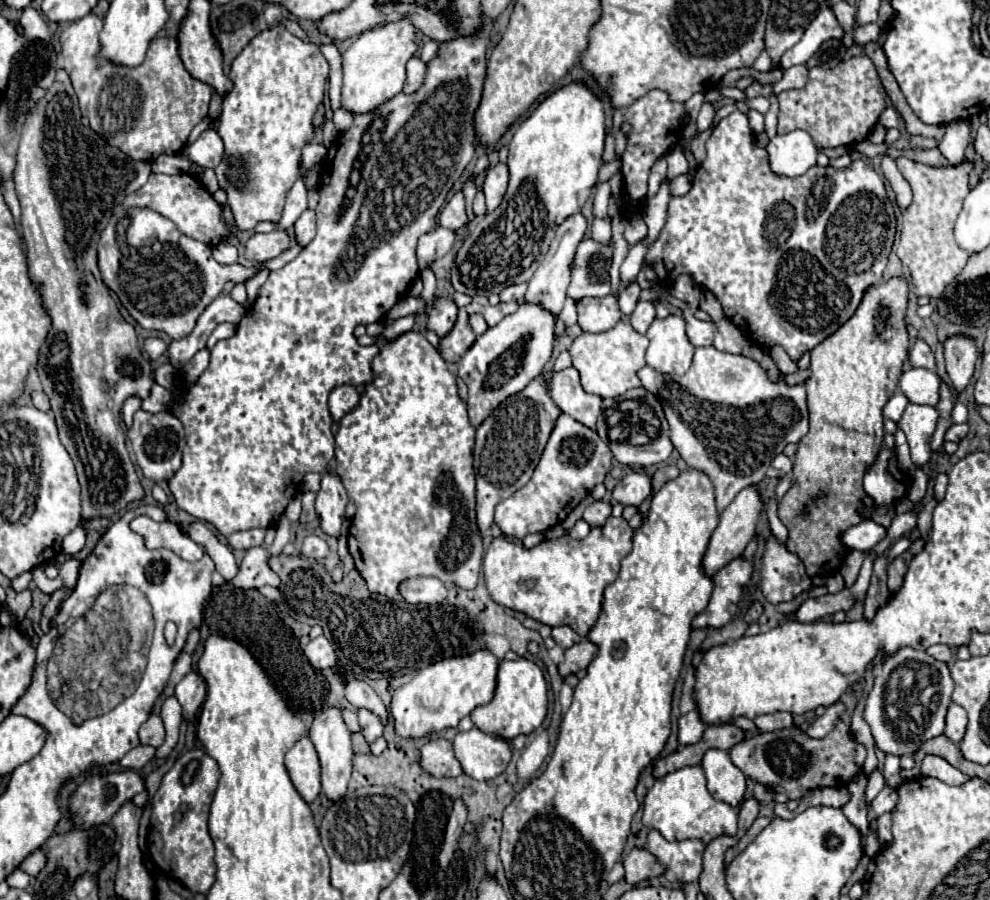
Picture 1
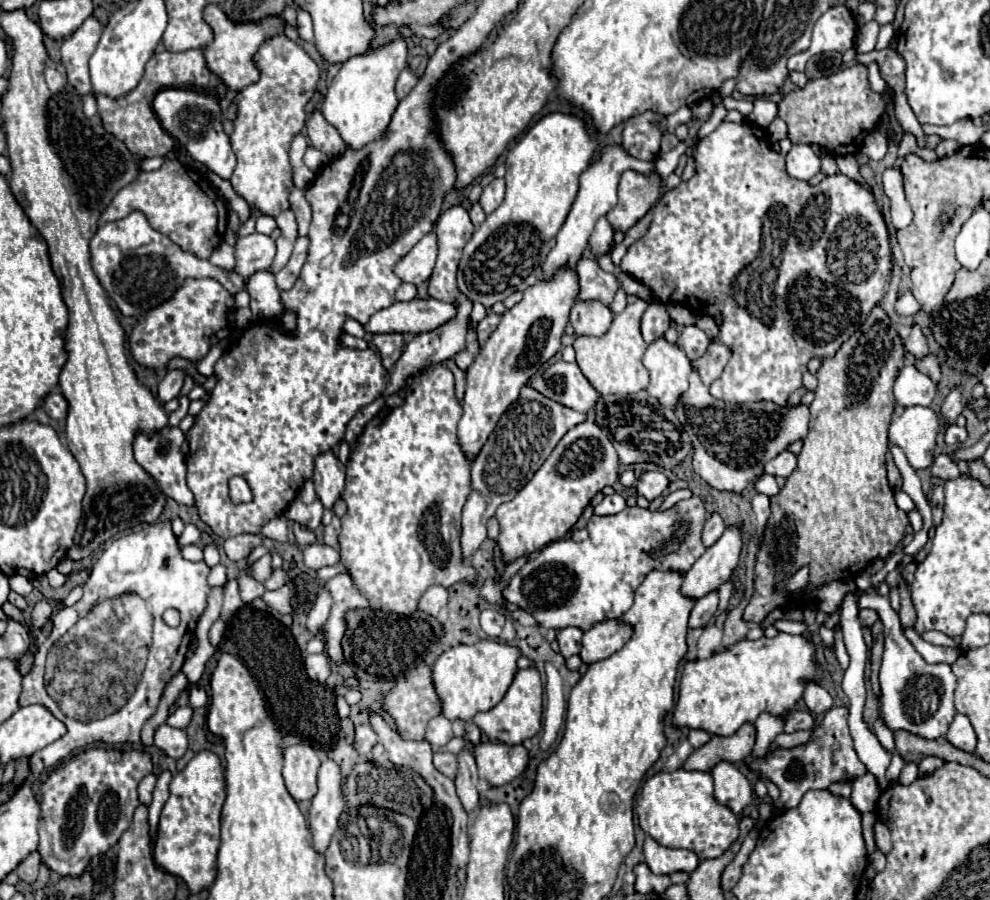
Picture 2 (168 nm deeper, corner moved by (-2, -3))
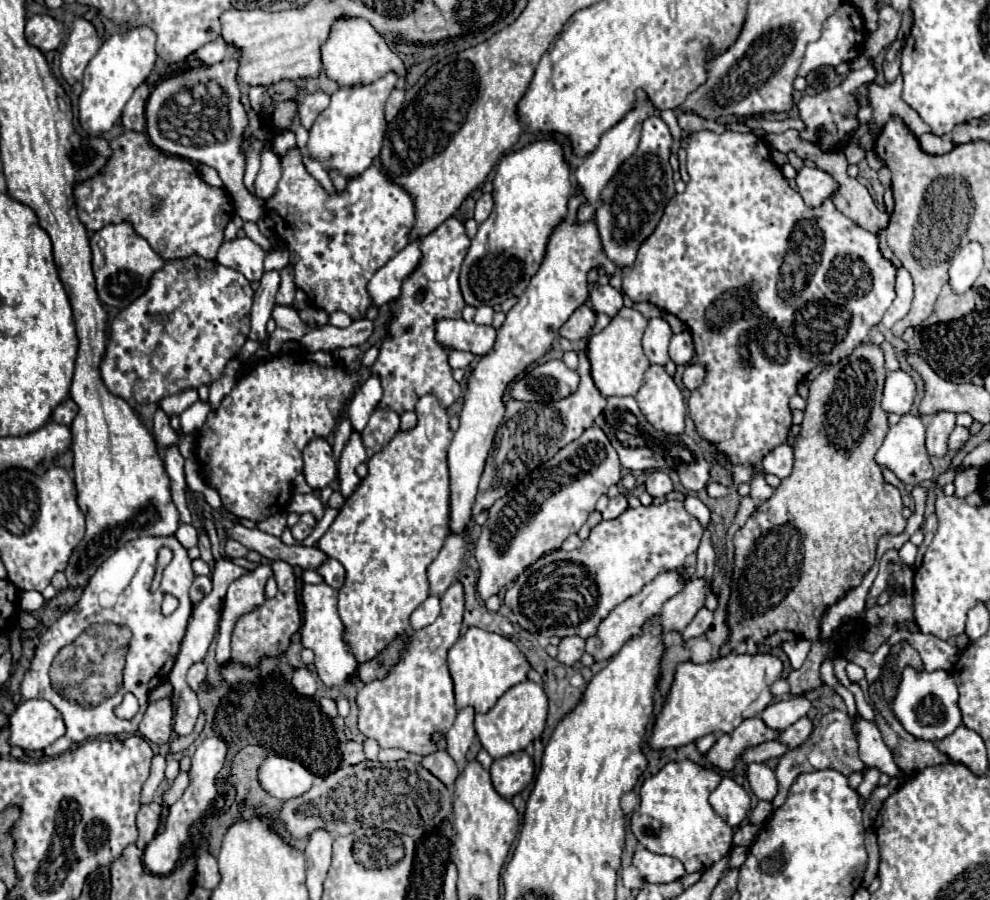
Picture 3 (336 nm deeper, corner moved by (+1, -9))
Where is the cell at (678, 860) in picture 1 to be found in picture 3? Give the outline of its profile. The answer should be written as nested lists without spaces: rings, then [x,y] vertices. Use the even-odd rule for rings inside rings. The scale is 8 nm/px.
[[[638,849],[634,853],[632,865],[638,869],[640,877],[648,883],[672,883],[686,875],[684,865],[668,855],[658,855],[648,849]]]

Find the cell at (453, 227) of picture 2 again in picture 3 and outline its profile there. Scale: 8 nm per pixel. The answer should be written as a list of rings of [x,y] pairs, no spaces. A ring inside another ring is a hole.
[[[450,217],[418,243],[422,259],[418,267],[404,279],[400,297],[392,301],[392,321],[388,323],[386,339],[380,345],[378,359],[372,365],[372,375],[380,379],[384,391],[376,409],[390,409],[398,415],[402,415],[404,411],[414,411],[416,401],[428,393],[434,395],[444,409],[454,405],[462,395],[460,383],[454,381],[452,367],[448,363],[452,349],[442,347],[434,339],[434,323],[438,323],[438,319],[462,317],[466,303],[460,293],[458,275],[470,247],[470,239],[464,231],[462,221]]]

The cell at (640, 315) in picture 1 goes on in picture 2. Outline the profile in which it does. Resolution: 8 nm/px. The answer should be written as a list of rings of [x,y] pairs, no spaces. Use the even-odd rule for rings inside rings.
[[[649,305],[647,311],[643,313],[643,319],[641,319],[643,339],[647,343],[651,343],[657,337],[663,337],[669,323],[671,323],[671,319],[669,319],[669,315],[665,311],[665,305]]]

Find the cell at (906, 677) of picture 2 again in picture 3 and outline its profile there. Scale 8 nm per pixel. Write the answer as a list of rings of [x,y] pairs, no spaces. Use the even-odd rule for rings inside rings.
[[[906,667],[902,673],[898,695],[892,701],[892,709],[908,733],[912,733],[918,739],[932,741],[932,739],[944,739],[962,723],[962,713],[958,711],[956,701],[958,701],[958,687],[946,671],[920,673],[912,667]],[[932,703],[934,703],[934,711],[932,711]]]

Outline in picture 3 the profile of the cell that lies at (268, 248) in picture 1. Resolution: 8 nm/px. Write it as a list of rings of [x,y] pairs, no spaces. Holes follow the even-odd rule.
[[[248,237],[224,241],[216,255],[216,261],[220,265],[240,271],[248,281],[258,281],[262,277],[264,259],[266,259],[266,251]]]

